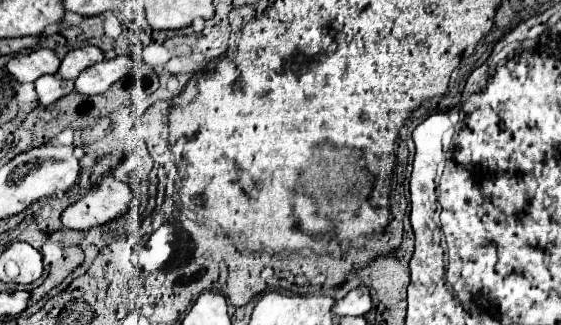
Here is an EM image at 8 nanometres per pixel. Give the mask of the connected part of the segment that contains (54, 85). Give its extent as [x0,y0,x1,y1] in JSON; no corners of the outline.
[35,75,73,105]

